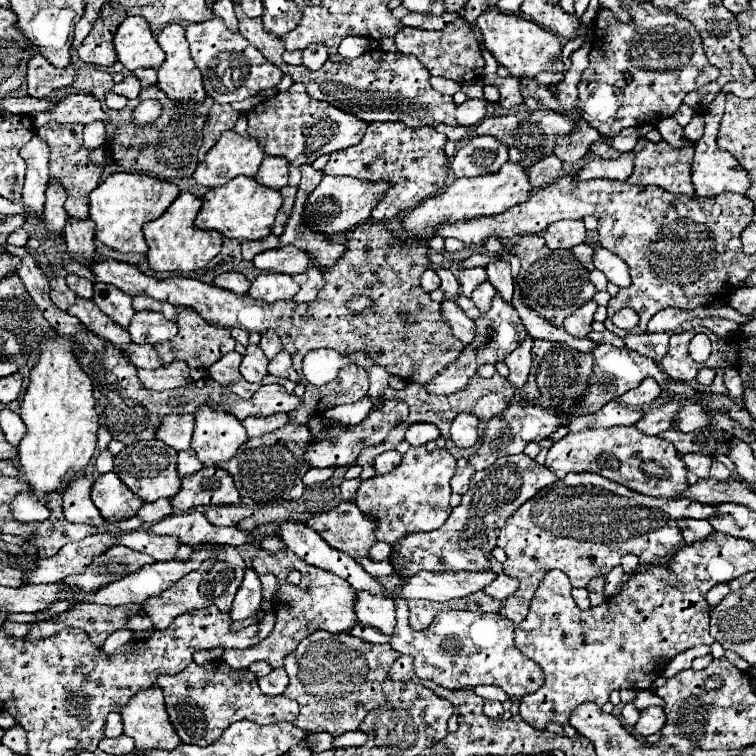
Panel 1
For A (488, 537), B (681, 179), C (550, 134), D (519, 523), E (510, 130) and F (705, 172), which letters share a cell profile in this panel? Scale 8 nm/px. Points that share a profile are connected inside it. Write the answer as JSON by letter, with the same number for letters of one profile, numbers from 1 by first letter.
{"A":1,"B":2,"C":3,"D":4,"E":3,"F":5}

